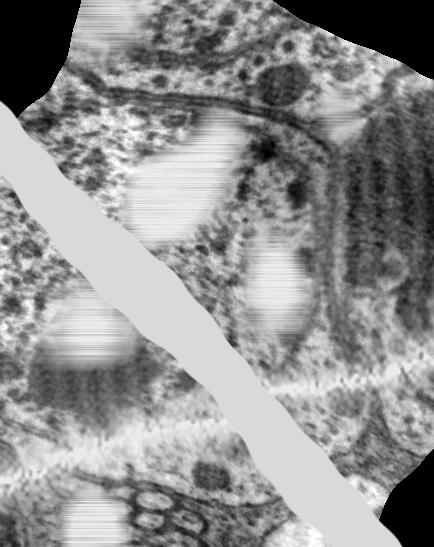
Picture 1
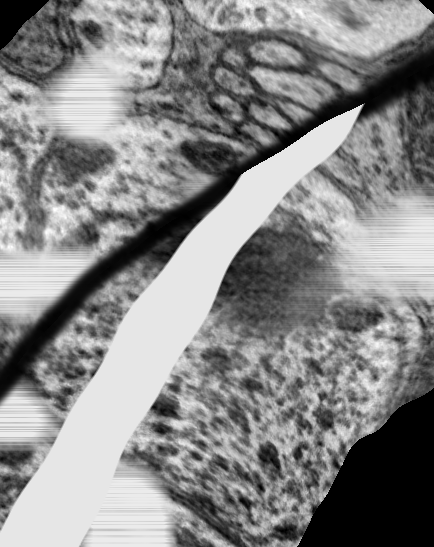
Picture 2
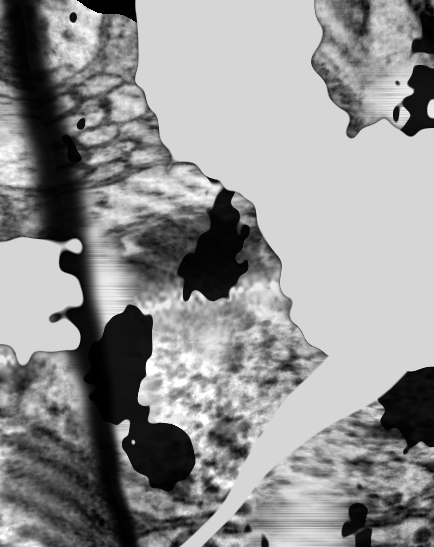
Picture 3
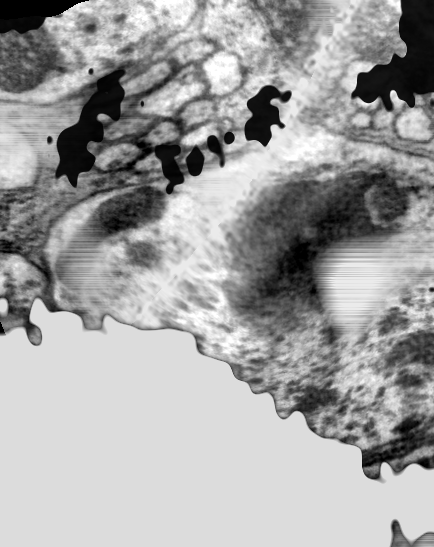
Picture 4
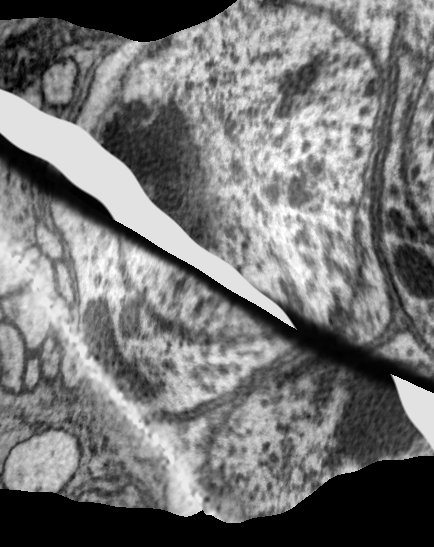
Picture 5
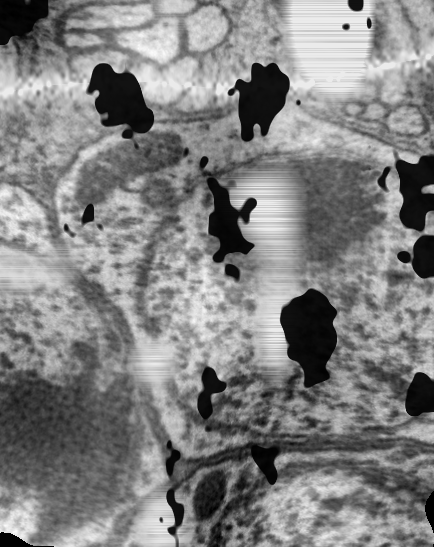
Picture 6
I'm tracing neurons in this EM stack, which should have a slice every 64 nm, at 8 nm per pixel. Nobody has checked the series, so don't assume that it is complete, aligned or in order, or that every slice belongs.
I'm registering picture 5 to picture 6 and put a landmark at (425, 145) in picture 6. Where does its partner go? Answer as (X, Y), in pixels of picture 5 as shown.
(91, 58)

